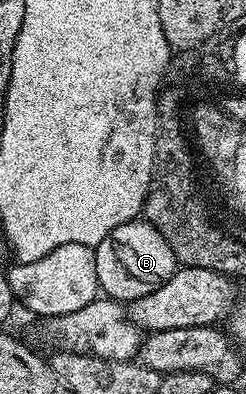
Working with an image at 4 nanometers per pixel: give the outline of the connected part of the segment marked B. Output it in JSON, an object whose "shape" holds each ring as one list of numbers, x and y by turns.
{"shape":[[138,217,129,223,111,229,107,237,93,252,95,265,91,268,95,283,102,287,108,298,118,301,138,299,163,285,177,272,178,261,169,240,161,236,144,218]]}

